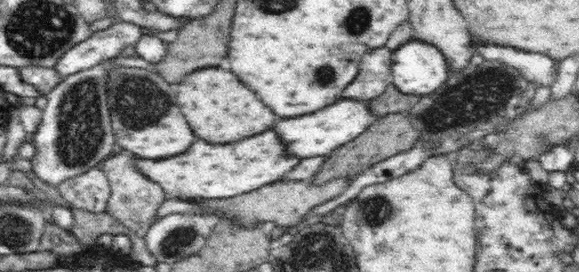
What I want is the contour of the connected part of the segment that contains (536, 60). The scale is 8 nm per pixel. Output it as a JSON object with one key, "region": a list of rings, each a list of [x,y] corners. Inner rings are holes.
{"region":[[[484,44],[478,48],[478,54],[484,60],[496,60],[499,65],[510,66],[519,70],[528,82],[536,86],[552,86],[554,80],[559,80],[554,71],[555,60],[544,54],[534,52],[520,52],[516,48],[500,48],[496,44]]]}

